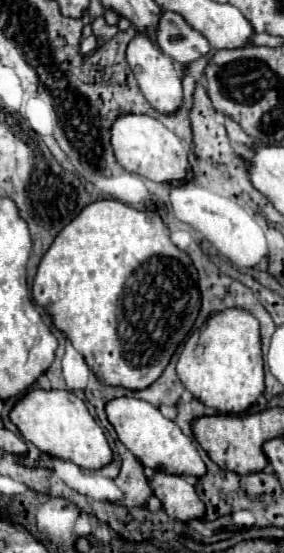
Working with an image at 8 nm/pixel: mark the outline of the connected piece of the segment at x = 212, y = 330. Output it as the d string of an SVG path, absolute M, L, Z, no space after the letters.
M243 308L211 314L203 328L185 340L177 360L177 376L195 398L217 412L245 412L265 390L259 322Z

